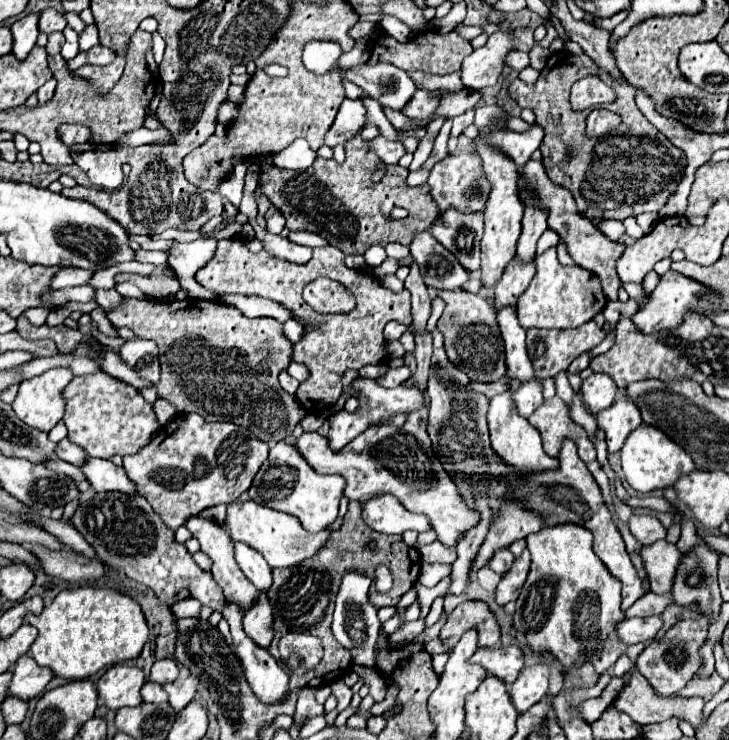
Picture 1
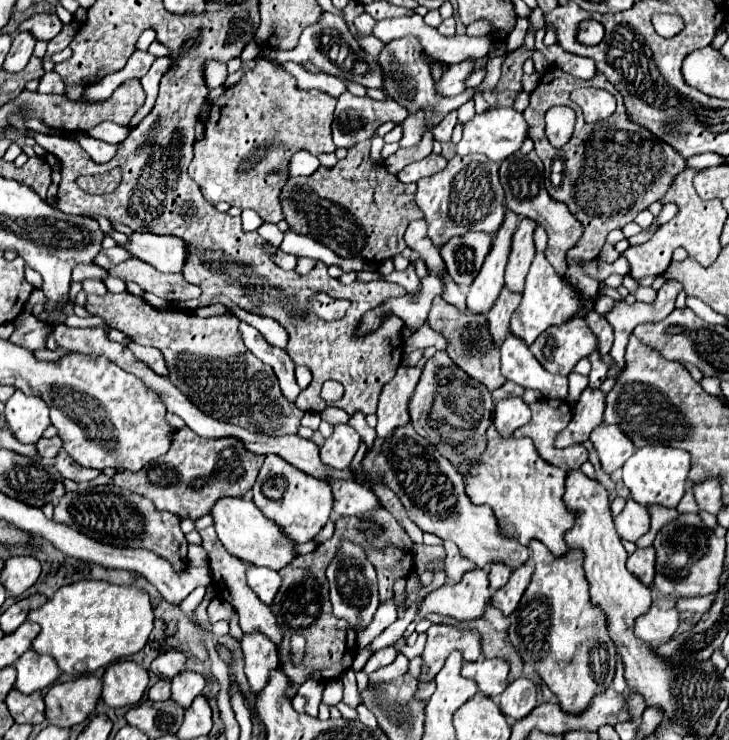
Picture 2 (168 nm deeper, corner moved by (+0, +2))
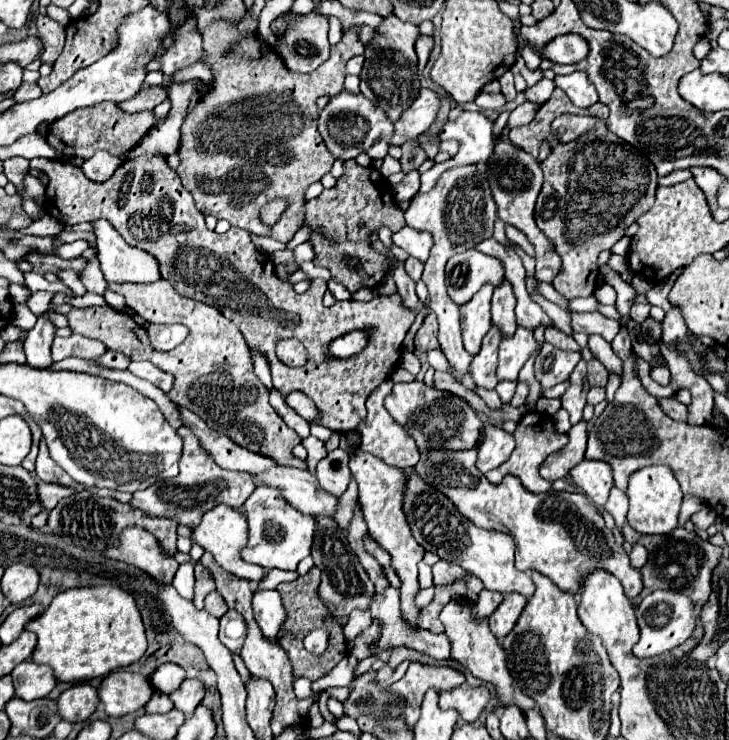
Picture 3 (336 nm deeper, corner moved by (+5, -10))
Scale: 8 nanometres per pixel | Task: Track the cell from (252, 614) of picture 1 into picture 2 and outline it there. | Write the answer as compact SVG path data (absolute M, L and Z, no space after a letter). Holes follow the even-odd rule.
M243 636L241 640L245 656L245 674L251 686L251 692L257 696L269 682L269 672L279 666L277 648L265 640L265 636Z

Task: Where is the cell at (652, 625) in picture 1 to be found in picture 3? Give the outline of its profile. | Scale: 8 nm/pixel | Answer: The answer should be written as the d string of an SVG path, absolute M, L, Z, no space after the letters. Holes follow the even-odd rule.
M656 590L640 602L640 606L636 608L636 616L638 616L638 626L640 626L640 640L634 646L634 654L636 658L652 658L680 646L686 638L690 638L696 626L698 608L686 596L678 592Z

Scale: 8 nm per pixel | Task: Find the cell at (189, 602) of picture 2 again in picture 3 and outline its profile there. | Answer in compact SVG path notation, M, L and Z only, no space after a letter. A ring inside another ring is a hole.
M184 563L179 565L172 584L176 588L179 594L188 600L192 600L194 597L194 565L190 563Z

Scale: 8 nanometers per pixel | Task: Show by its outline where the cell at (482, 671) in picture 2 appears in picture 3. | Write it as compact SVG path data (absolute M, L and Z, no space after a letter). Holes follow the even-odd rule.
M462 684L460 688L442 692L438 704L442 710L456 708L464 722L476 722L478 716L482 714L482 710L488 706L490 698L492 698L492 692L486 686L472 688L472 686Z

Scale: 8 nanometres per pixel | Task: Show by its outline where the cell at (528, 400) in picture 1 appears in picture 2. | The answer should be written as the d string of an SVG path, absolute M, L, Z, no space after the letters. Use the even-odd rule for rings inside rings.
M509 398L509 400L499 400L497 402L493 424L495 424L497 432L507 438L517 428L525 426L529 418L531 418L529 406L521 398Z

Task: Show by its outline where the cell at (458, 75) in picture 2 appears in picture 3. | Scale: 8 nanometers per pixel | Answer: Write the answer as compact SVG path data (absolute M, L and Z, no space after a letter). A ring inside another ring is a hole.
M422 88L418 98L414 100L414 104L394 124L396 134L390 138L390 144L404 144L404 142L416 138L418 134L426 132L434 124L442 100L444 98L436 90Z

